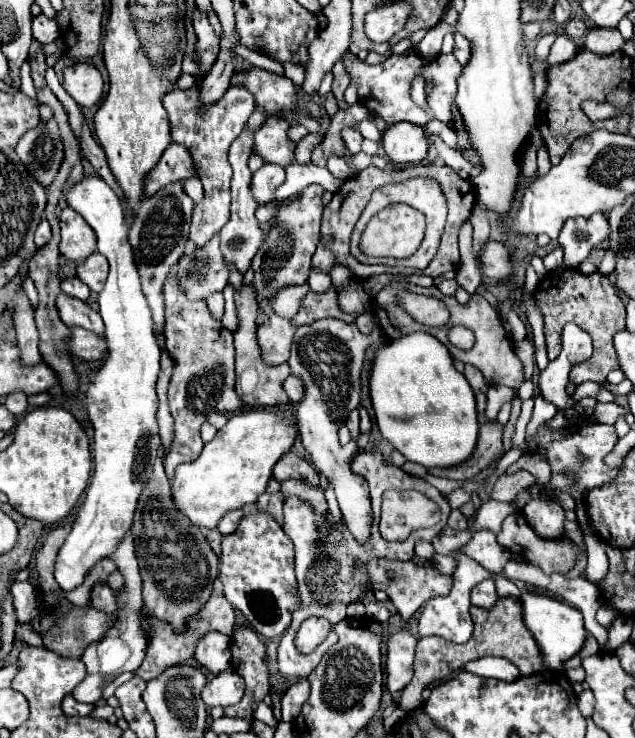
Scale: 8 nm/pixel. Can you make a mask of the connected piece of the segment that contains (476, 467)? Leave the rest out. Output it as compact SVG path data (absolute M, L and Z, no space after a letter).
M490 421L482 425L478 433L476 449L472 451L472 457L464 461L464 465L456 465L456 469L430 469L428 473L448 479L462 479L462 481L474 477L502 455L502 429L504 425L500 425L498 421Z

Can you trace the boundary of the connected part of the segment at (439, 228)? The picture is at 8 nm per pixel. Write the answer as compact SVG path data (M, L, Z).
M408 179L404 183L398 183L398 185L384 185L380 189L376 189L372 193L372 199L368 203L368 207L364 209L360 221L356 223L356 229L352 233L352 255L360 261L360 263L368 263L368 265L374 265L374 263L382 263L384 259L382 257L368 257L360 251L360 237L362 237L362 231L366 227L366 223L372 219L372 215L376 215L380 209L388 207L390 203L406 203L406 205L414 205L418 211L424 213L426 217L426 235L424 235L424 241L422 245L418 247L418 251L408 257L408 259L390 259L390 265L400 265L400 267L412 267L412 269L418 269L418 271L424 271L426 265L434 259L434 255L438 253L438 245L440 245L440 237L444 233L444 223L446 221L446 204L444 203L445 196L442 195L438 183L430 181L430 179Z

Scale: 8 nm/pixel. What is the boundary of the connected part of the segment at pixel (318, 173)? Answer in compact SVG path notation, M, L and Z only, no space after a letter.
M308 163L308 165L290 165L286 169L286 181L284 181L284 185L276 191L276 199L292 197L294 193L302 191L304 187L308 187L312 183L322 185L330 193L336 193L340 189L340 185L342 185L326 167L316 167L314 163Z

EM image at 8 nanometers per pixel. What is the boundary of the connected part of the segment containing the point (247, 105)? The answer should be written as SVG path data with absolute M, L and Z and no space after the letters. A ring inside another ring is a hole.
M196 83L192 89L174 89L162 97L162 103L168 111L172 141L184 145L190 151L196 175L204 185L204 197L202 201L194 203L190 221L190 239L198 243L198 247L202 247L228 223L232 179L232 167L228 163L228 145L242 133L248 117L254 111L254 101L248 89L244 89L242 85L230 85L220 101L208 107L200 107L198 91L200 83Z

